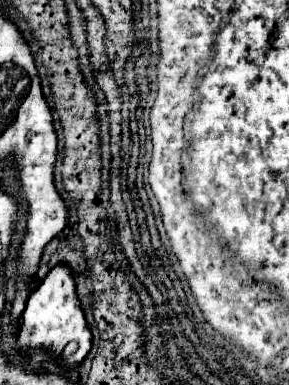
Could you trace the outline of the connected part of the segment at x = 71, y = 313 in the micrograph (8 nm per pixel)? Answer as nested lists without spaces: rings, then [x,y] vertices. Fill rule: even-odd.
[[[56,265],[46,275],[42,285],[30,295],[30,299],[26,303],[26,309],[24,309],[24,315],[22,315],[22,325],[20,325],[20,331],[18,331],[18,353],[20,355],[30,355],[36,349],[42,349],[42,351],[48,351],[50,355],[54,355],[54,353],[60,355],[62,349],[72,341],[78,343],[78,351],[72,357],[66,359],[66,363],[64,363],[66,369],[82,365],[82,361],[86,359],[86,355],[90,351],[90,345],[92,345],[92,333],[86,325],[80,301],[76,297],[74,279],[72,279],[70,269],[66,265]]]

